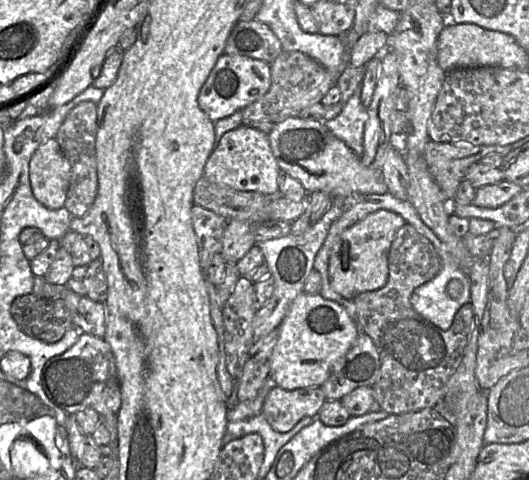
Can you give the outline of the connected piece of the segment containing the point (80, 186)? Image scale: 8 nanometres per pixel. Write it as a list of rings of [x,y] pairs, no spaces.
[[[83,101],[69,111],[56,134],[56,140],[71,167],[65,208],[77,218],[83,218],[90,211],[98,192],[95,148],[97,126],[97,104]]]

